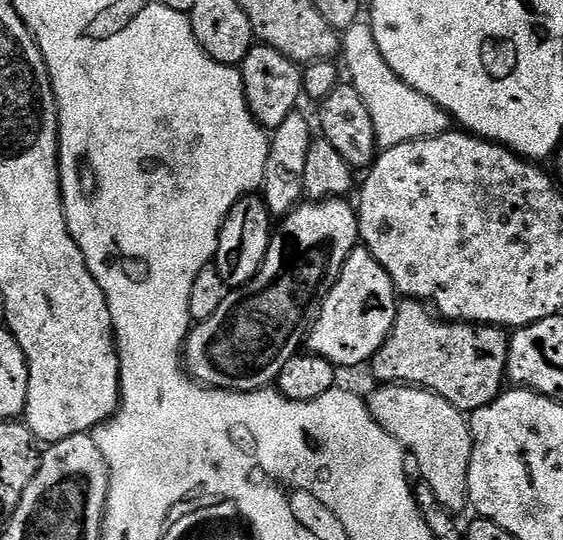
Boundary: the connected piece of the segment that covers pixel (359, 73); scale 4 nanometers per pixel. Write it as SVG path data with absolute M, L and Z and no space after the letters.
M357 21L342 32L343 59L347 78L356 87L373 118L376 142L381 148L387 149L394 145L443 135L453 126L452 116L446 114L434 101L406 85L406 81L399 79L394 69L386 65L386 57L380 55L378 41L372 39L371 22Z

